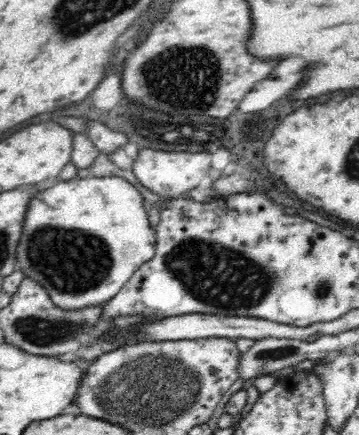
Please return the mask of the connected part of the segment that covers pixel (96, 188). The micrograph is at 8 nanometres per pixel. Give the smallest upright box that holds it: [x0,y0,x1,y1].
[16,175,156,311]

